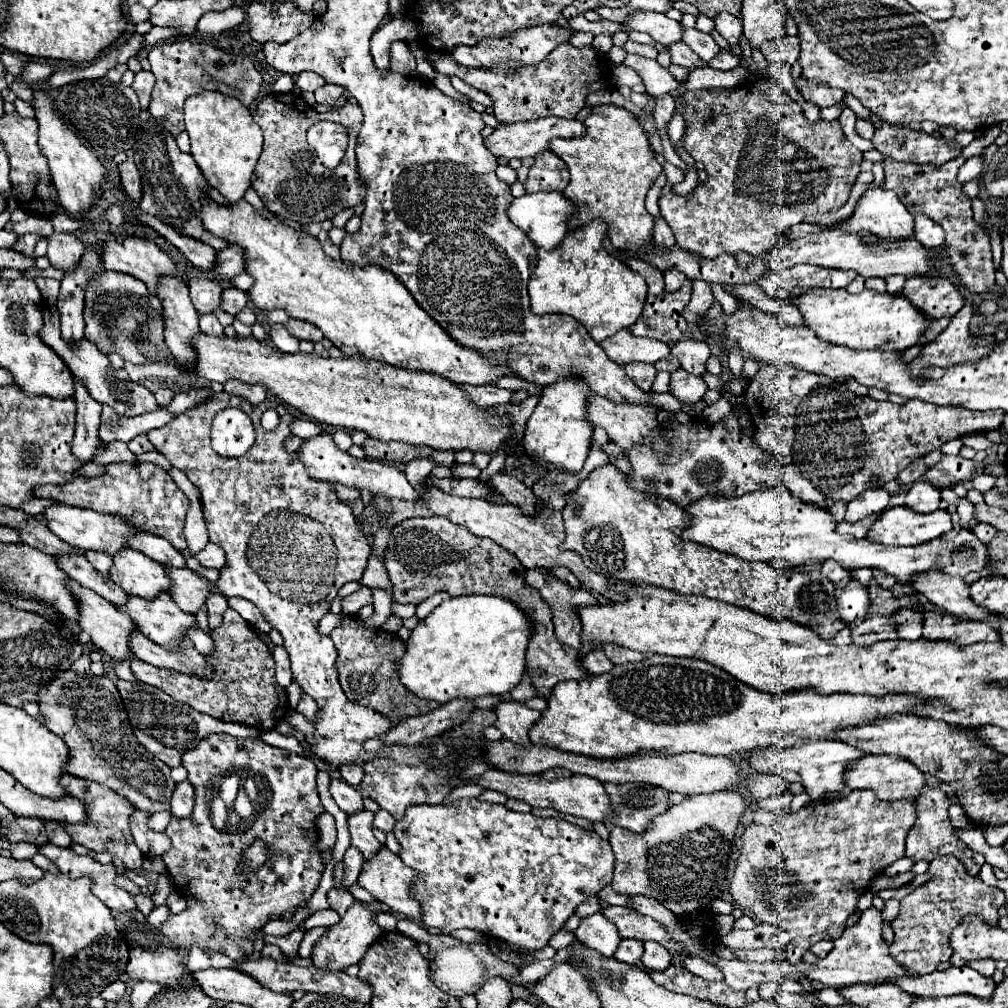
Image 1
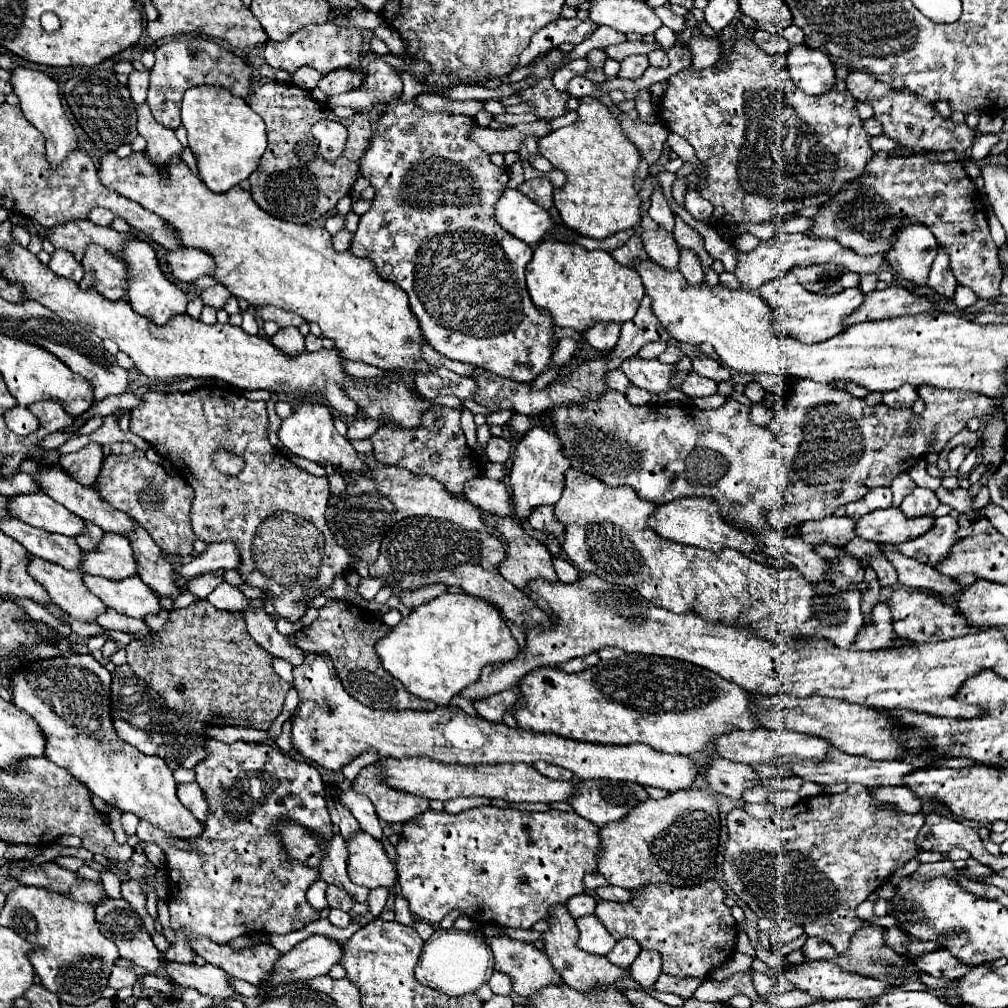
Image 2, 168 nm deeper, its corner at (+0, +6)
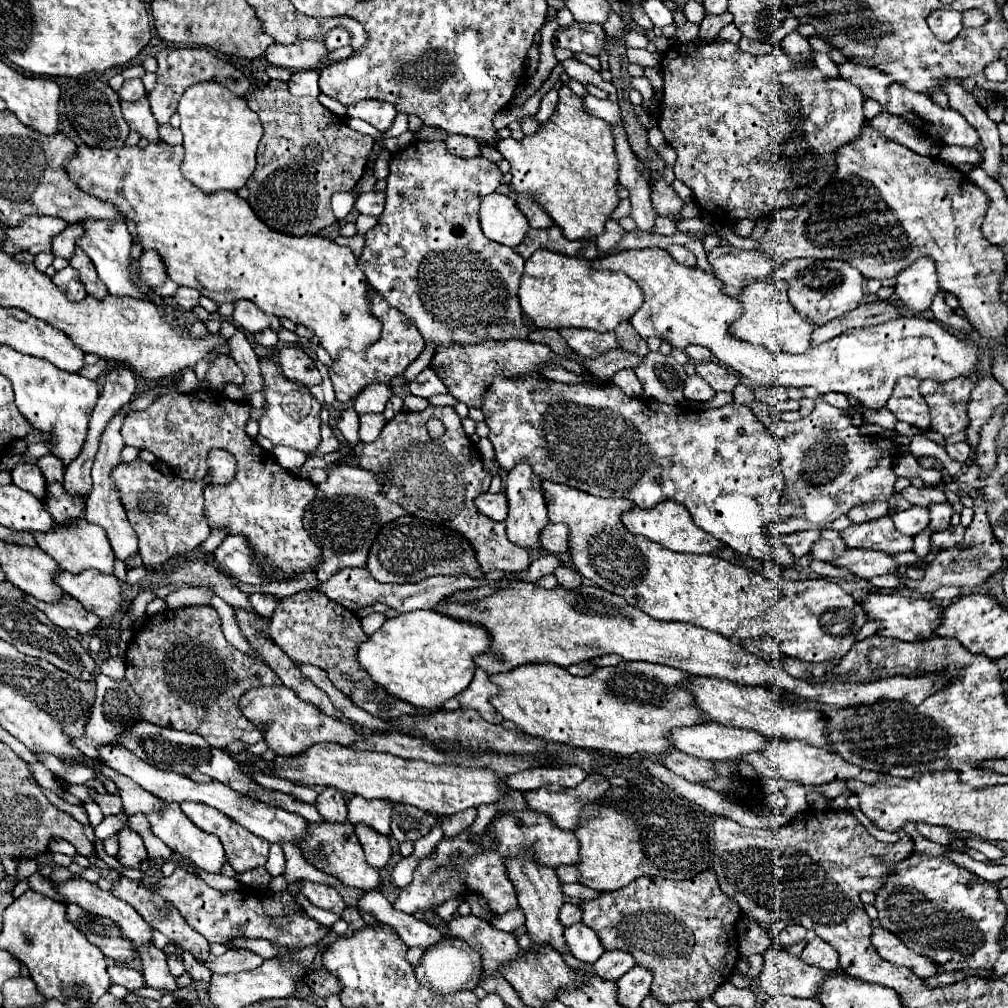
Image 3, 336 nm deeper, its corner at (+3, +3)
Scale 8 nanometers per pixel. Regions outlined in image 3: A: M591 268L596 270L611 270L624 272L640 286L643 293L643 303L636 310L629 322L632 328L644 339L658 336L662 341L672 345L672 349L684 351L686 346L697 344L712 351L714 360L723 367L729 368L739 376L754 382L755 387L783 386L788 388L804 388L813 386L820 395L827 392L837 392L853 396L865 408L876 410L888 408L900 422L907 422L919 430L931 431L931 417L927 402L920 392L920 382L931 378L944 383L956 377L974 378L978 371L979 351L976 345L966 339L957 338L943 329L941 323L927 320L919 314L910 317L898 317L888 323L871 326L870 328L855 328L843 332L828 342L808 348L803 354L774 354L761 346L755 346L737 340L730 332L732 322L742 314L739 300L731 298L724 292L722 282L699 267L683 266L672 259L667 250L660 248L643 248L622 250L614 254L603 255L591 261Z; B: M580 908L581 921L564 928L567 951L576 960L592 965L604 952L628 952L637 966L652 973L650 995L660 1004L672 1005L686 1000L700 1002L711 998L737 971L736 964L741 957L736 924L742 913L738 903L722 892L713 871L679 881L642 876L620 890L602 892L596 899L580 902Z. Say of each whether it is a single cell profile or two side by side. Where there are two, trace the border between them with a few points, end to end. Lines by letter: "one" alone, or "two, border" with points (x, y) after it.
A: two, border (920, 381), (917, 377), (900, 377), (895, 382), (885, 403), (886, 405)
B: two, border (581, 920), (596, 934), (605, 951)

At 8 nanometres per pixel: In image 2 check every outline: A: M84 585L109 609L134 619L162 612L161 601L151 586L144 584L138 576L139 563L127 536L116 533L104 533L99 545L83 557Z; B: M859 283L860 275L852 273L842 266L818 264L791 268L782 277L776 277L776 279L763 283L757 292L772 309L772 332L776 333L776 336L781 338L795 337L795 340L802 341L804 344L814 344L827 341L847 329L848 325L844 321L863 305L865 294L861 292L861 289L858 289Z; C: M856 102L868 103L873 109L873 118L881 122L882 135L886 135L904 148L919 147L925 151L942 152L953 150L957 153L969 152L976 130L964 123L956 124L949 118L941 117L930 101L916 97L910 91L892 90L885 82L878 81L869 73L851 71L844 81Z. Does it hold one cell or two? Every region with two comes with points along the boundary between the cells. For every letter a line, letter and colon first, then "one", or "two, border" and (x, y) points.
A: two, border (84, 574), (95, 574), (113, 580), (120, 580), (135, 573), (137, 574)
B: two, border (790, 271), (805, 288), (824, 295), (831, 295), (850, 286), (857, 287)
C: one

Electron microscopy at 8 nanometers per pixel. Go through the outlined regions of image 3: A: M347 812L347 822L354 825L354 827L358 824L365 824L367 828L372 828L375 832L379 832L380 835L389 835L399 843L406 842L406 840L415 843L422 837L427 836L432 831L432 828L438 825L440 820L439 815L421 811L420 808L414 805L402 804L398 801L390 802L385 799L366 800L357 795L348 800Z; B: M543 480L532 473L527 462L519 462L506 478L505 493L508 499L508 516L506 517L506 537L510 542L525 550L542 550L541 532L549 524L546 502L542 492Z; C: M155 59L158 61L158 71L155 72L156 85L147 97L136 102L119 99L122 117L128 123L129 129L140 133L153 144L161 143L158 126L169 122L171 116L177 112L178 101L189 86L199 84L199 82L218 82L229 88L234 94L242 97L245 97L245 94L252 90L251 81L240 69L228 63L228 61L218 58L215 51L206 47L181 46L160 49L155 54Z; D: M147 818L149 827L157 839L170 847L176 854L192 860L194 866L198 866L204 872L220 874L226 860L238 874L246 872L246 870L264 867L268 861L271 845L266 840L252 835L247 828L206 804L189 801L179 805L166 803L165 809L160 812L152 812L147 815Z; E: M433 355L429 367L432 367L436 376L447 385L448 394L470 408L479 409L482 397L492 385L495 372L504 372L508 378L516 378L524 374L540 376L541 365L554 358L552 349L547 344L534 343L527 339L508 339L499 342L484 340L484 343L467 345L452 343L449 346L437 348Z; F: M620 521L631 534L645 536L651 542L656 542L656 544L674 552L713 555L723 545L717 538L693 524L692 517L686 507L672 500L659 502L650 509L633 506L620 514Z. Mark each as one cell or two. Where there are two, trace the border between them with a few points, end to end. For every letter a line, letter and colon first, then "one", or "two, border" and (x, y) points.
A: two, border (390, 802), (390, 819), (390, 835)
B: one
C: two, border (147, 96), (151, 113), (159, 124)
D: two, border (179, 805), (181, 811), (192, 822), (205, 831), (213, 833), (219, 839), (227, 859)
E: one
F: one

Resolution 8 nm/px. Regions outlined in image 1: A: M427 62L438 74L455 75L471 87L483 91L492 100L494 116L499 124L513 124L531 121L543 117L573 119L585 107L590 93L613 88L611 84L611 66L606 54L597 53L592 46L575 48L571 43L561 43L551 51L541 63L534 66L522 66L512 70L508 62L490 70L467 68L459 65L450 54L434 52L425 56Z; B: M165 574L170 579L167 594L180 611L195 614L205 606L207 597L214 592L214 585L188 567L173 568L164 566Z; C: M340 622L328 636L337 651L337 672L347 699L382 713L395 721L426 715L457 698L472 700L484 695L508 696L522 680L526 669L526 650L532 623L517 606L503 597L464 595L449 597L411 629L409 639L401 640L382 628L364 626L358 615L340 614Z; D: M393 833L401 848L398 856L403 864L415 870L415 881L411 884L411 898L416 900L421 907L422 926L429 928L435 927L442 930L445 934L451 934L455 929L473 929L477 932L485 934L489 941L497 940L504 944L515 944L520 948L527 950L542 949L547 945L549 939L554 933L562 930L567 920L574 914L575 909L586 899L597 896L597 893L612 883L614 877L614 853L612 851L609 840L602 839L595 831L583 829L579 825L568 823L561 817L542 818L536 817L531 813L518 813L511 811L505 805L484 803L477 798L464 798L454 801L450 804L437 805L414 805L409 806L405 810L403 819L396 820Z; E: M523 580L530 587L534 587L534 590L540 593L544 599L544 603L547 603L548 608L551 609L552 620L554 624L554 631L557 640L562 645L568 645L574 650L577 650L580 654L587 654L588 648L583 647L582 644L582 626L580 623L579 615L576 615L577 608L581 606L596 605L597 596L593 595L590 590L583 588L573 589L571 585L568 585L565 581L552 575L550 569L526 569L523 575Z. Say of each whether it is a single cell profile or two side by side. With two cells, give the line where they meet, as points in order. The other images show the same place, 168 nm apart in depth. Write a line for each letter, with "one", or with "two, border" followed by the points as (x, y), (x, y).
A: one
B: one
C: two, border (405, 642), (404, 651), (396, 661), (399, 681), (412, 693), (435, 701), (439, 706)
D: one
E: one

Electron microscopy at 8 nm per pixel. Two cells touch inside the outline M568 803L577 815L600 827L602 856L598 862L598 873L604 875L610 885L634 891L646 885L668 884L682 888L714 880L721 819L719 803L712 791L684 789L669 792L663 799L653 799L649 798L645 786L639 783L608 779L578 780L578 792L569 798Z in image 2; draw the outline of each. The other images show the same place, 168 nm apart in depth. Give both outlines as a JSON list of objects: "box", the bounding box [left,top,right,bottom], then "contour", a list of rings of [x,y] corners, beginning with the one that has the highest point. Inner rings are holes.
[{"box":[569,779,649,828],"contour":[[[608,779],[578,780],[578,792],[569,798],[574,812],[602,828],[608,823],[624,819],[637,804],[647,802],[649,795],[645,786],[629,781],[613,781]]]},{"box":[598,789,721,891],"contour":[[[699,789],[669,792],[663,799],[649,798],[647,802],[637,804],[624,819],[600,828],[602,856],[598,862],[598,873],[604,875],[610,885],[632,891],[646,885],[659,884],[681,888],[694,887],[714,880],[721,824],[719,808],[712,791]]]}]

